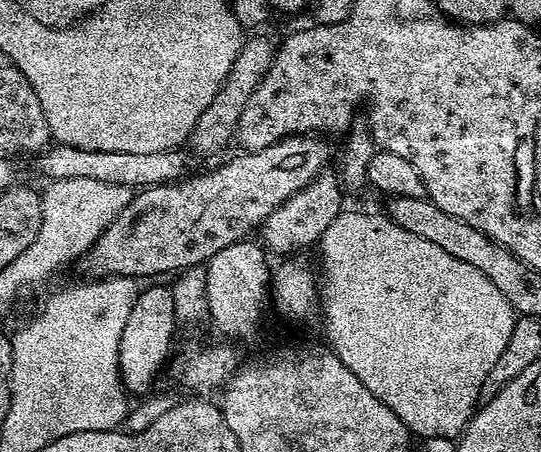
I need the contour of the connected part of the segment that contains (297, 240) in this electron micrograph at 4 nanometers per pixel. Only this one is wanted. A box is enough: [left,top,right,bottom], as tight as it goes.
[258,174,340,254]

